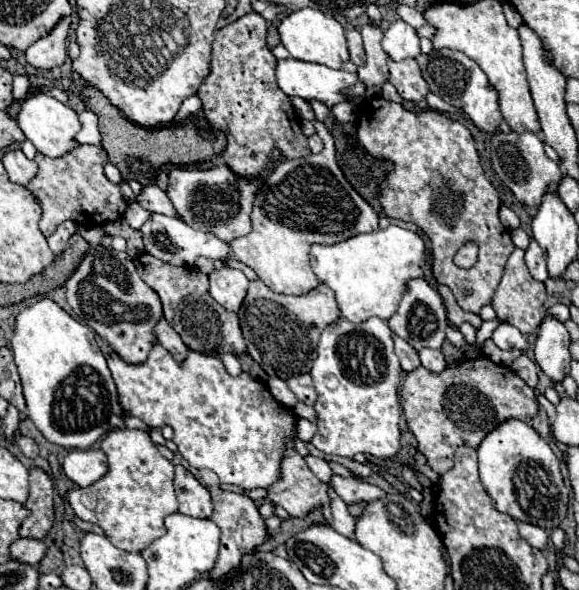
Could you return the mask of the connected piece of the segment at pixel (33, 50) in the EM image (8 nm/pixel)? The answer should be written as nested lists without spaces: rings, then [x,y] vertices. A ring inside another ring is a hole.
[[[65,16],[57,22],[49,36],[37,40],[33,46],[25,50],[25,60],[41,70],[51,70],[63,66],[67,58],[67,36],[71,28],[71,18]]]

